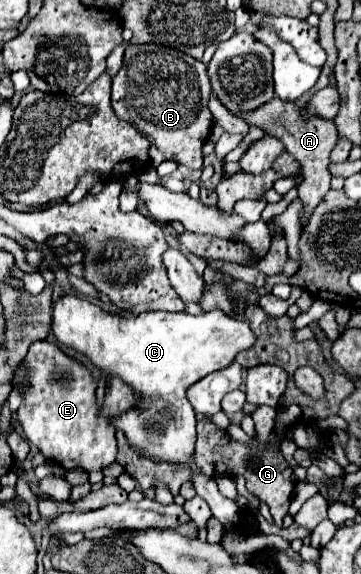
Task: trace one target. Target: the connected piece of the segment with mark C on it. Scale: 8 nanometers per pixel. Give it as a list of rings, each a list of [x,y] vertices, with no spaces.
[[[64,294],[52,308],[52,330],[58,342],[86,354],[102,372],[108,374],[108,378],[120,376],[142,398],[138,400],[138,406],[114,420],[114,426],[124,430],[128,442],[142,454],[150,458],[154,456],[158,462],[188,464],[192,468],[196,494],[208,502],[212,516],[226,530],[240,526],[242,510],[236,502],[218,492],[214,478],[196,470],[196,416],[188,404],[186,388],[210,372],[230,366],[238,352],[252,348],[254,332],[250,326],[218,310],[196,316],[186,312],[144,312],[136,318],[122,318],[108,314],[74,294]]]

